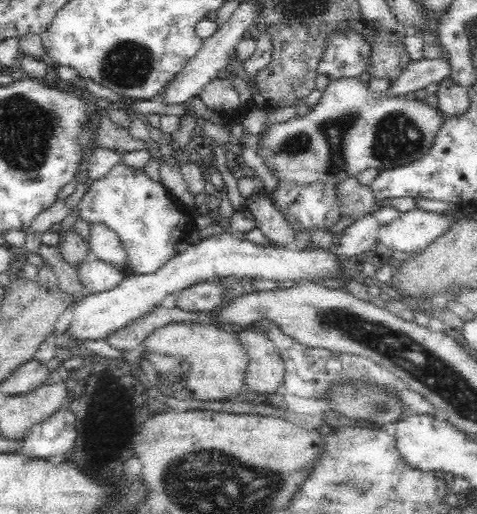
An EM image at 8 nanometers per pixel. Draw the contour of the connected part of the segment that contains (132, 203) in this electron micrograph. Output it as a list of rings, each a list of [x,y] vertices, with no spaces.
[[[119,162],[106,176],[89,185],[85,196],[79,200],[77,208],[79,218],[84,223],[104,224],[112,230],[121,241],[127,254],[127,263],[131,266],[128,273],[136,275],[152,275],[174,256],[174,247],[181,241],[188,240],[194,233],[193,219],[187,216],[184,207],[179,205],[175,196],[162,184],[152,181],[142,169],[132,169]]]

